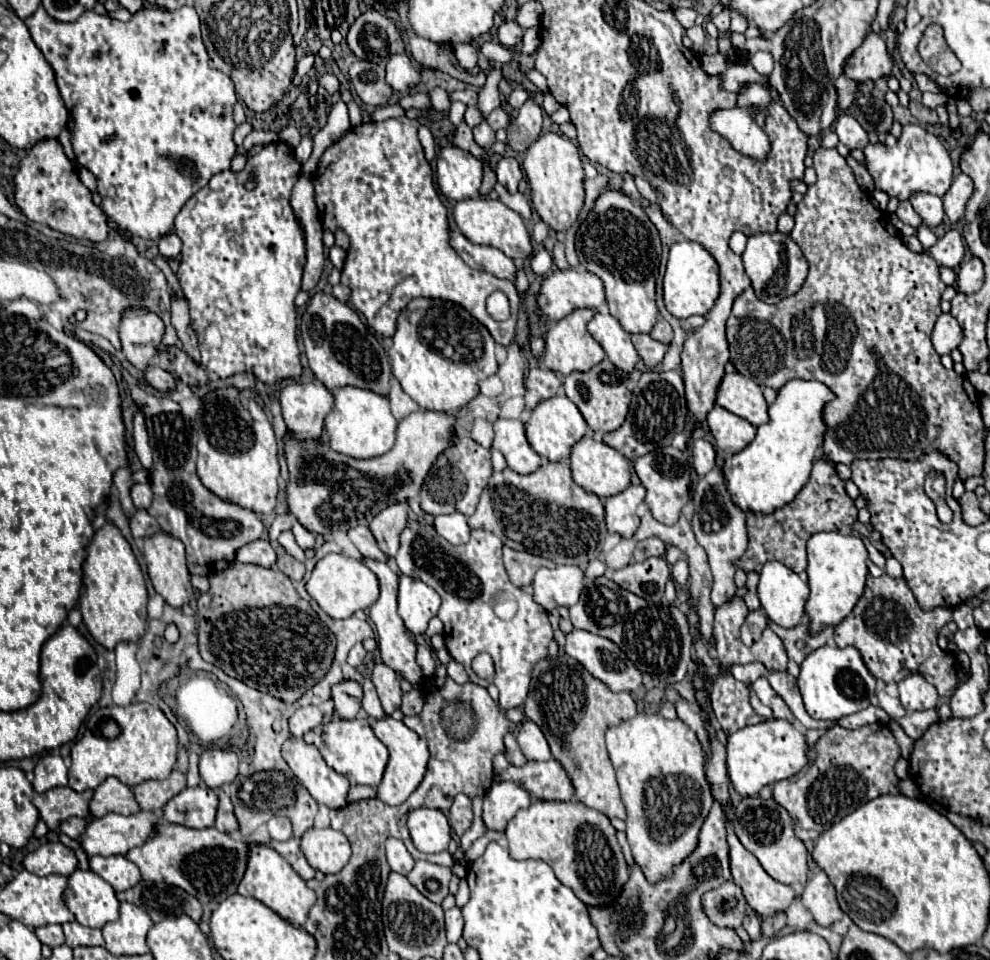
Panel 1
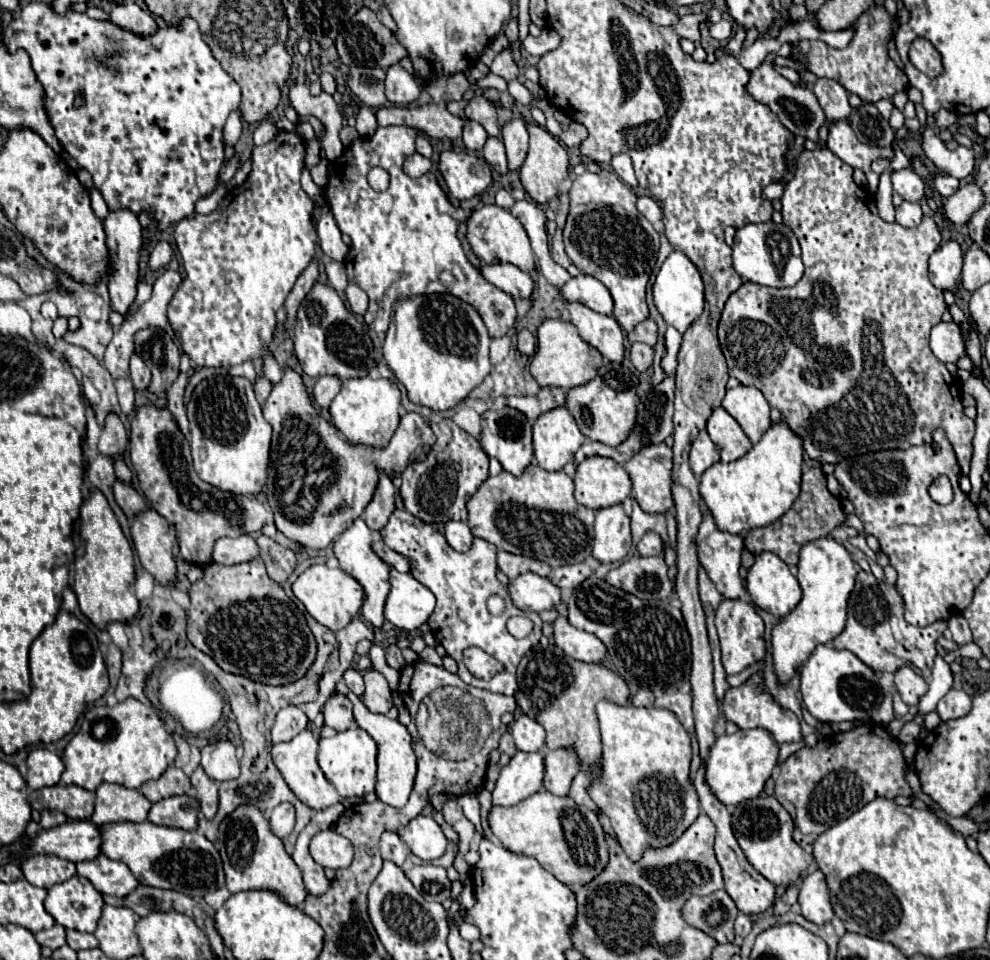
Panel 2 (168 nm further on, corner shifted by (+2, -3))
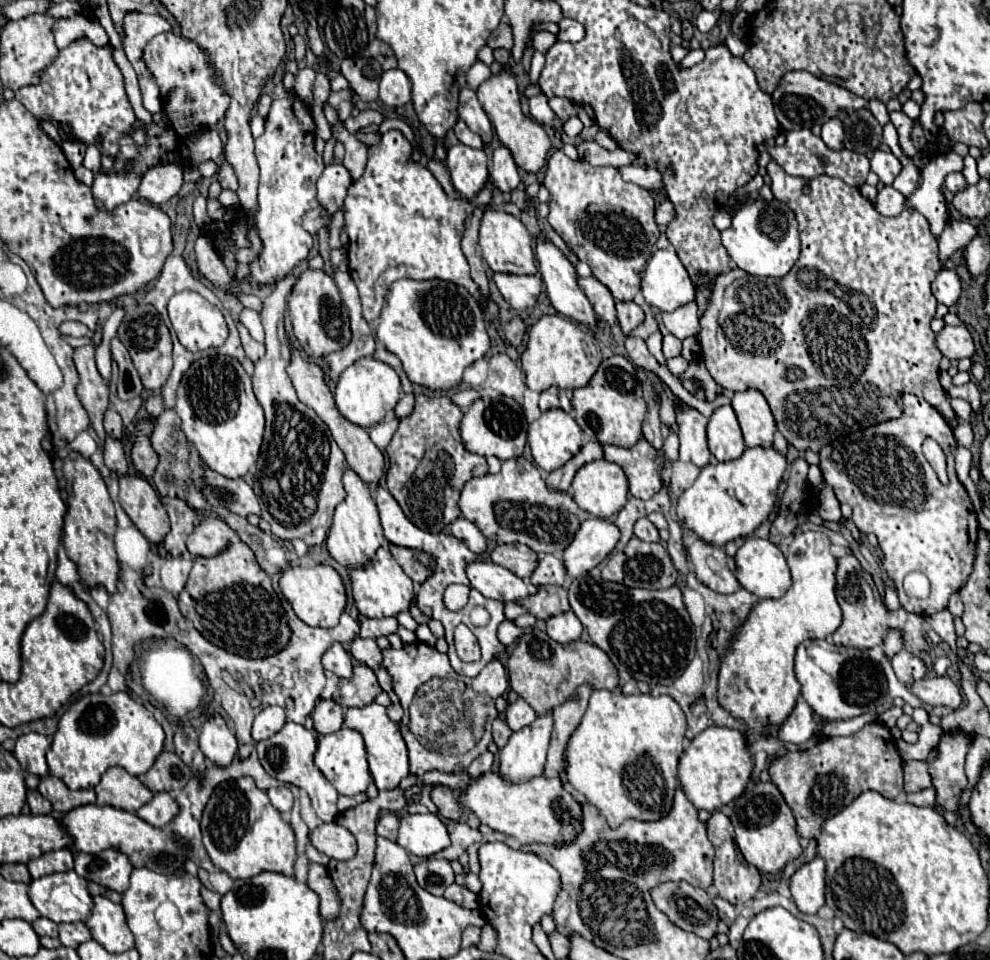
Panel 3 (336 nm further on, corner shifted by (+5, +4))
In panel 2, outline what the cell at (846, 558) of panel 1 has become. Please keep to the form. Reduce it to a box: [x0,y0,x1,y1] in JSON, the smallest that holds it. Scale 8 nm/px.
[770,538,856,684]

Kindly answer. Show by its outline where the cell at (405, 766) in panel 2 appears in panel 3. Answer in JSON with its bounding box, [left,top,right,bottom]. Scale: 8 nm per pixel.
[345,703,409,791]

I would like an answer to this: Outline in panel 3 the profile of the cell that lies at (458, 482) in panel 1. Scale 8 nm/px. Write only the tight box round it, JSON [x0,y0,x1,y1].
[385,395,487,533]

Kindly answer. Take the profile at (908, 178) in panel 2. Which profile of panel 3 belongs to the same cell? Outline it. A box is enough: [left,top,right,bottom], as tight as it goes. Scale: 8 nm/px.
[871,149,901,185]

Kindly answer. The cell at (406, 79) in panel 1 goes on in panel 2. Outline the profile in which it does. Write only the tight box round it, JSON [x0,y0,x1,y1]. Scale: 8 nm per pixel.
[386,64,420,106]

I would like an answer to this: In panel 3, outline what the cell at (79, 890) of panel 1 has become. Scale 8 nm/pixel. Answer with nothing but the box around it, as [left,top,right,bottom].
[29,871,93,923]

